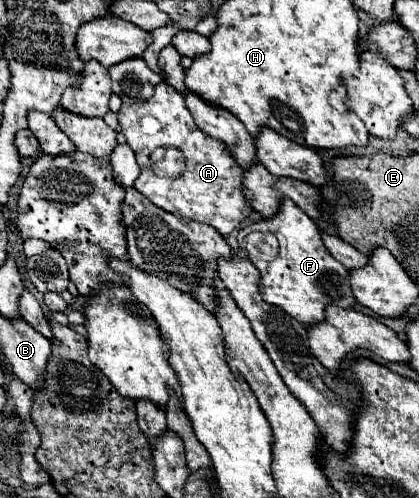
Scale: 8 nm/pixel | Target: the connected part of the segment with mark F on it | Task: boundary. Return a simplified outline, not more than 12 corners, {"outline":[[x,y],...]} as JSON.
{"outline":[[292,199],[238,231],[270,231],[260,295],[300,323],[354,307],[348,271]]}

